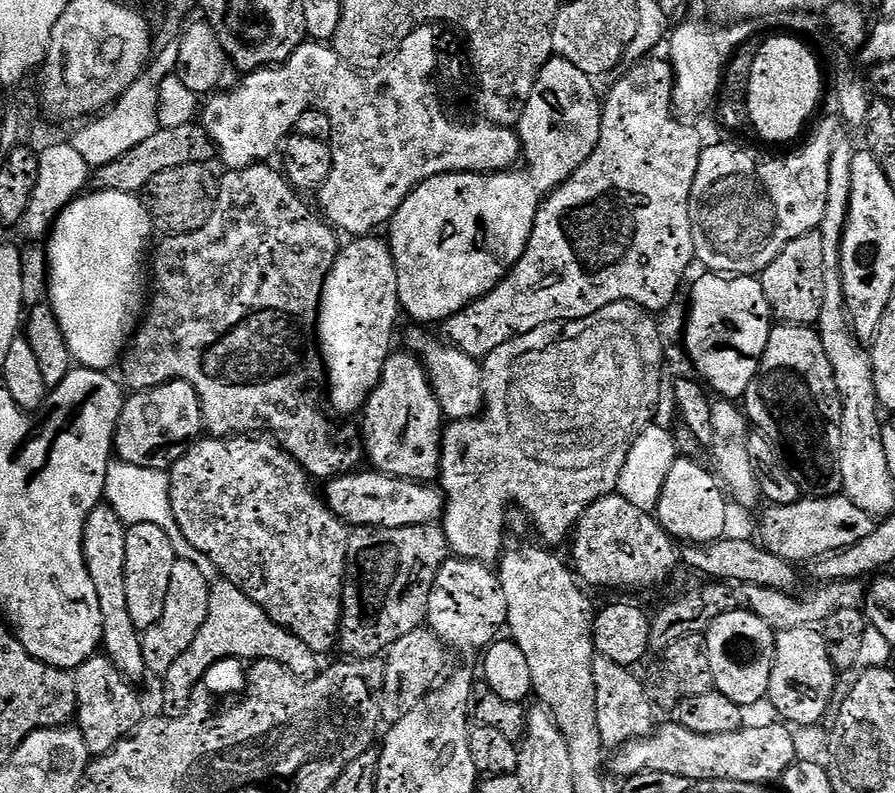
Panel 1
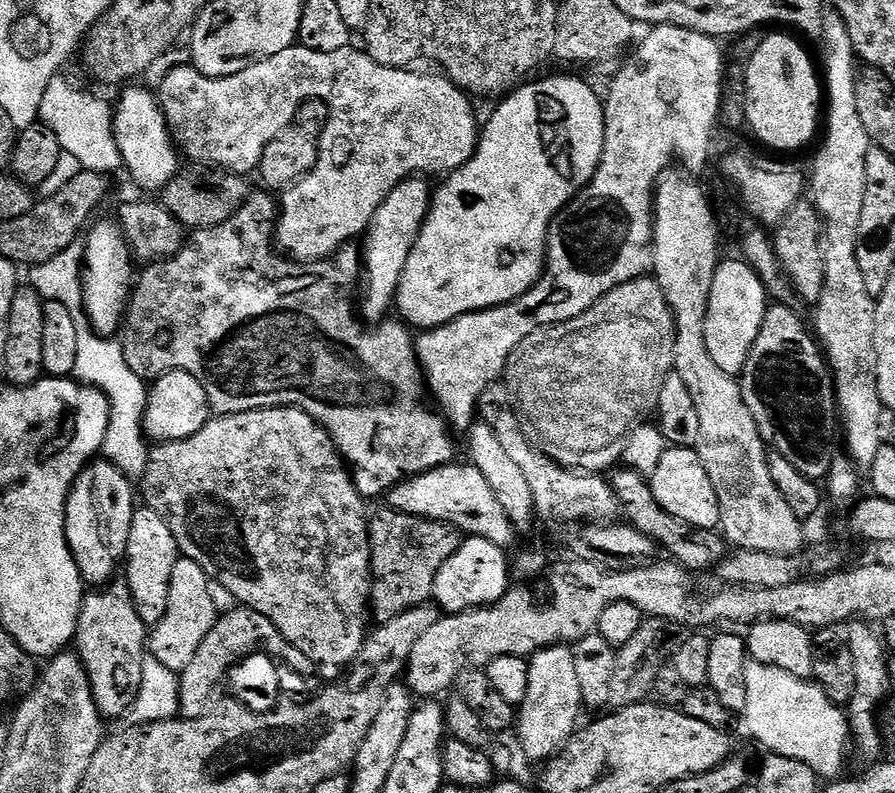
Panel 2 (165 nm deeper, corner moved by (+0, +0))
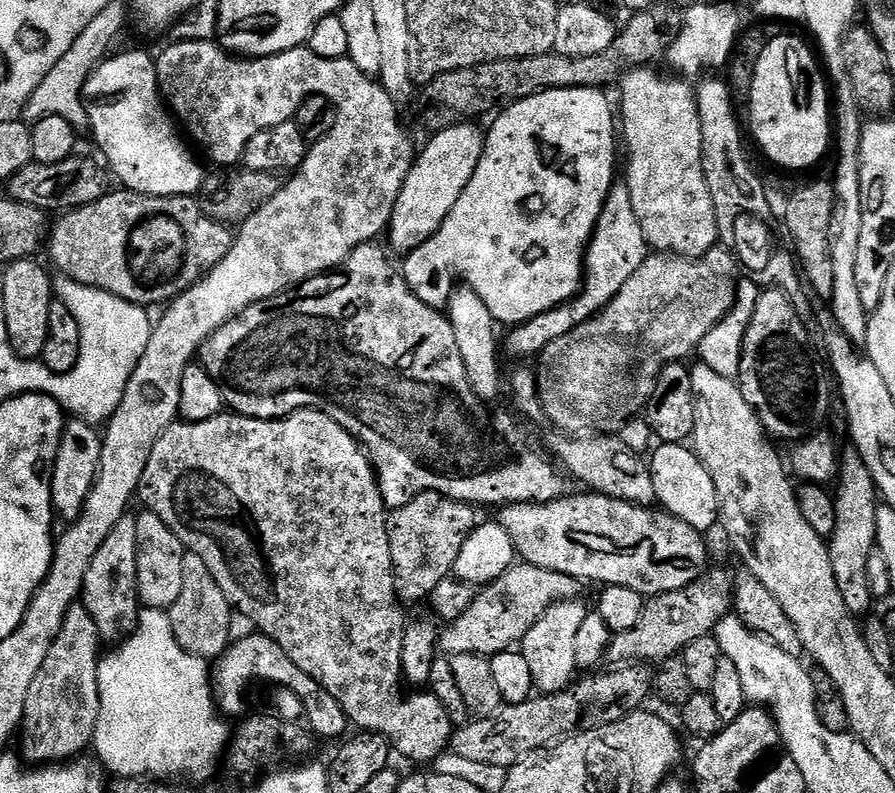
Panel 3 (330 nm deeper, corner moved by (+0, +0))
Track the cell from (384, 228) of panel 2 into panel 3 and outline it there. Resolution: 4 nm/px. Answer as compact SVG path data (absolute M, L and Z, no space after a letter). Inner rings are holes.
M461 122L443 128L431 137L433 140L424 149L419 149L398 194L398 202L390 208L386 236L392 239L390 248L393 253L407 254L425 244L439 230L442 222L446 222L450 210L454 210L454 202L462 198L462 190L466 190L470 178L474 178L474 170L478 170L478 162L484 153L486 132L476 124L479 123Z

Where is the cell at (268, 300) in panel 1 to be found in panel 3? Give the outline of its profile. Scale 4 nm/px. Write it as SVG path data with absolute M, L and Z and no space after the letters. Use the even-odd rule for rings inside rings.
M369 242L352 249L352 253L344 259L339 268L318 276L311 276L295 288L282 292L269 300L259 300L254 306L242 310L230 322L226 322L204 343L198 353L199 363L216 379L225 405L237 416L253 416L259 420L278 420L289 416L291 412L299 412L301 408L313 408L315 412L325 412L342 430L346 430L363 447L376 469L376 481L380 483L385 509L406 506L418 494L423 492L440 492L451 500L462 500L465 504L481 506L480 504L545 504L551 500L559 500L565 495L563 471L543 451L532 448L526 433L520 429L520 424L508 412L488 413L489 405L480 399L474 390L470 378L466 374L466 366L462 362L462 353L458 351L458 341L454 339L454 326L450 326L447 315L441 309L426 306L410 290L404 281L403 271L392 265L393 257L389 249L380 242Z

